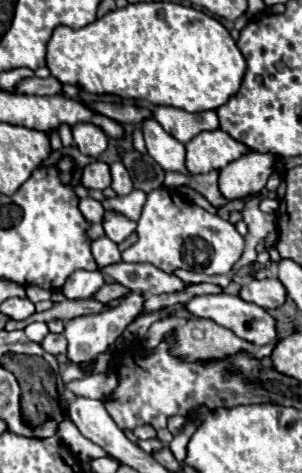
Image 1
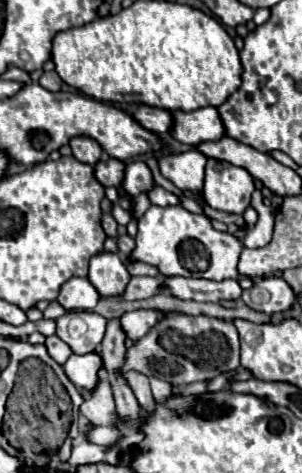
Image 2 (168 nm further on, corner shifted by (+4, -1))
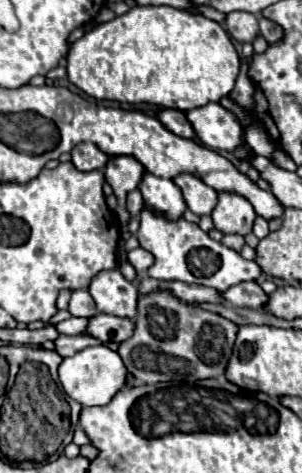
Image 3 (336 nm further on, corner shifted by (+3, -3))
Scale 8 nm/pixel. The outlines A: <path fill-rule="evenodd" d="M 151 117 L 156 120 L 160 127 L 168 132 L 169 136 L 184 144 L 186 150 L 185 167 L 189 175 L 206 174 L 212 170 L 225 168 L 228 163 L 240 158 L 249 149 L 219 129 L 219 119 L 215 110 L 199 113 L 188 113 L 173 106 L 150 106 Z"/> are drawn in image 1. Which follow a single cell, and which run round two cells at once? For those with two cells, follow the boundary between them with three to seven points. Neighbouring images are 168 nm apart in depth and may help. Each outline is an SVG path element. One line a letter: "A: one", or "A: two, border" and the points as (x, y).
A: two, border (218, 129), (201, 131), (184, 144)

